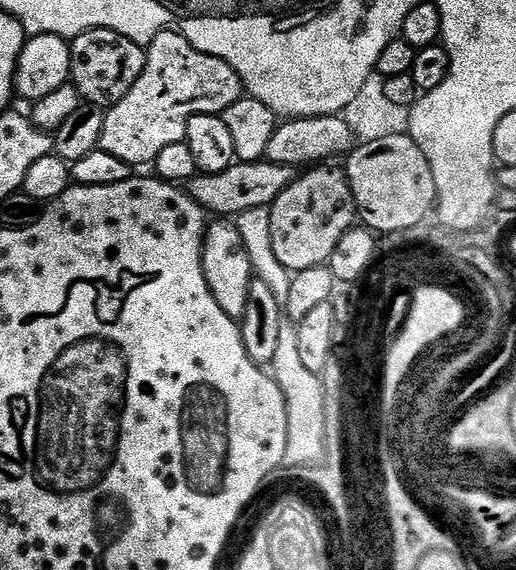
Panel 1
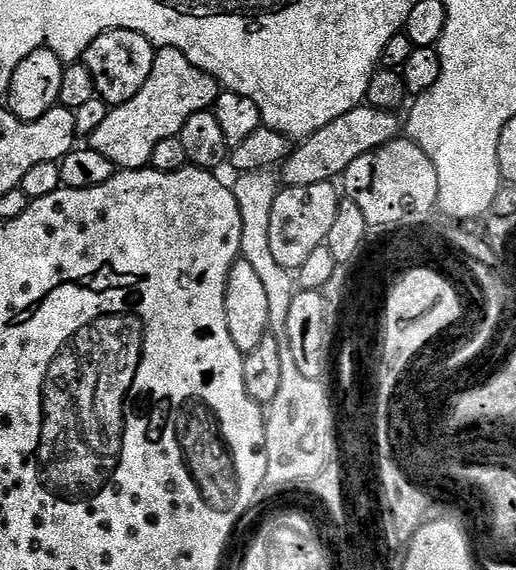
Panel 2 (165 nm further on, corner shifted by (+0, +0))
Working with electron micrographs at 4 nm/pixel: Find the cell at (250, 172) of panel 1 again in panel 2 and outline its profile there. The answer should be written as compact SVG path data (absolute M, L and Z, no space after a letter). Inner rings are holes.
M357 106L354 110L342 114L342 118L334 118L330 126L322 126L322 130L293 147L282 165L283 183L290 188L314 186L314 182L332 182L343 177L350 162L362 158L362 154L370 154L374 149L386 146L401 135L402 120L401 117L399 120L398 116L395 111Z

